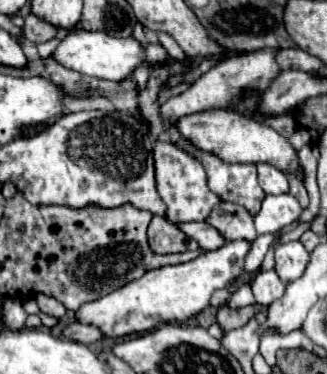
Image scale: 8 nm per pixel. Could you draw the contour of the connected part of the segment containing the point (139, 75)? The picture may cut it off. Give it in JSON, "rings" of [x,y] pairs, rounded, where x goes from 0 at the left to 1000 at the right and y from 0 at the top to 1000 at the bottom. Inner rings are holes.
{"rings":[[[434,166],[410,190],[404,206],[416,217],[416,238],[422,246],[446,233],[459,190],[459,171]]]}

